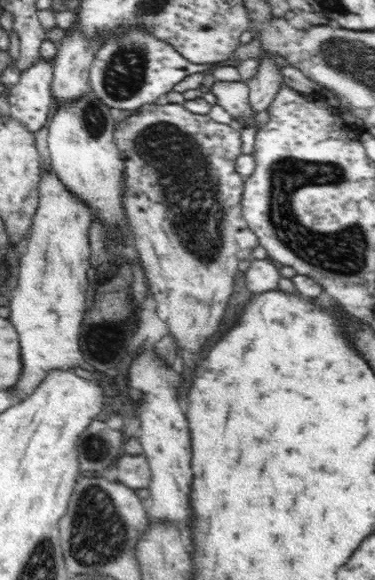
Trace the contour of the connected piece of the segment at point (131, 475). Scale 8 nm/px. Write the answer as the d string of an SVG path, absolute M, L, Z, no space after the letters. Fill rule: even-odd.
M124 454L115 463L118 467L117 482L127 485L134 490L145 489L151 479L151 468L147 463L147 456Z

